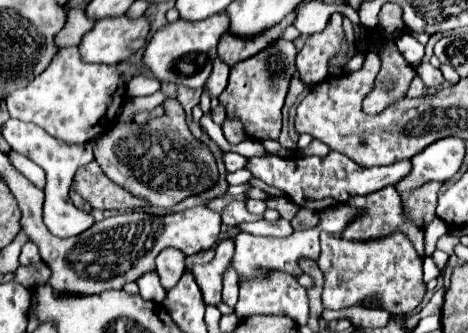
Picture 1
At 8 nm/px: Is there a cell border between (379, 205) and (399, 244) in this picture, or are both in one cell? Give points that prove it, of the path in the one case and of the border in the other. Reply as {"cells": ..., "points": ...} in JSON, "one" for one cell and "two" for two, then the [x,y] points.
{"cells":"two","points":[[341,237],[347,240],[365,241],[374,237],[383,237],[388,233],[400,230],[412,240],[413,246],[423,259]]}

